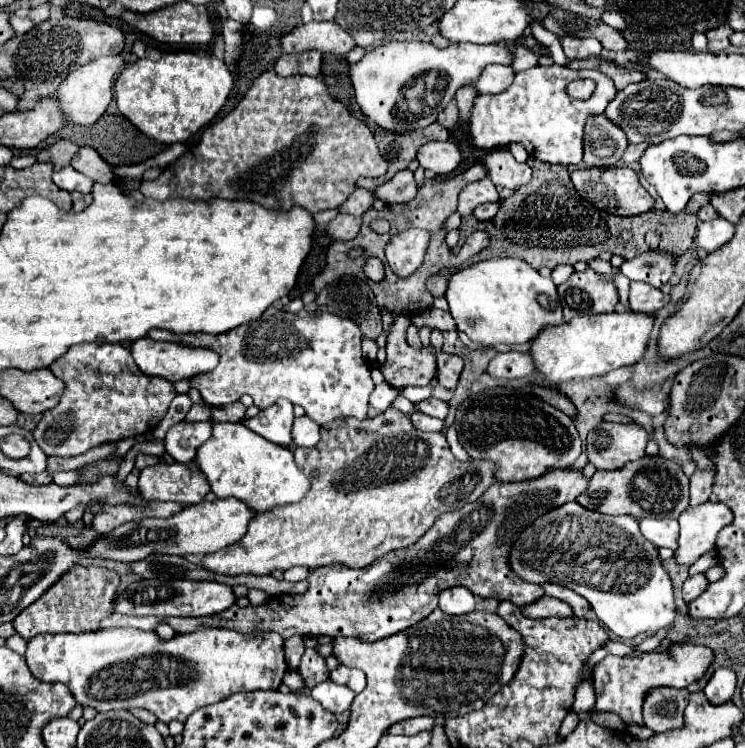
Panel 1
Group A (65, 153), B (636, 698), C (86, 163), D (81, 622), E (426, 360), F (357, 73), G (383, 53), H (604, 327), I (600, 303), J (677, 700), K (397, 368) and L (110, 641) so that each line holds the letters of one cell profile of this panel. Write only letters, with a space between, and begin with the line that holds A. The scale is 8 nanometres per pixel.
A
B
C
D
E K
F G
H
I
J
L

